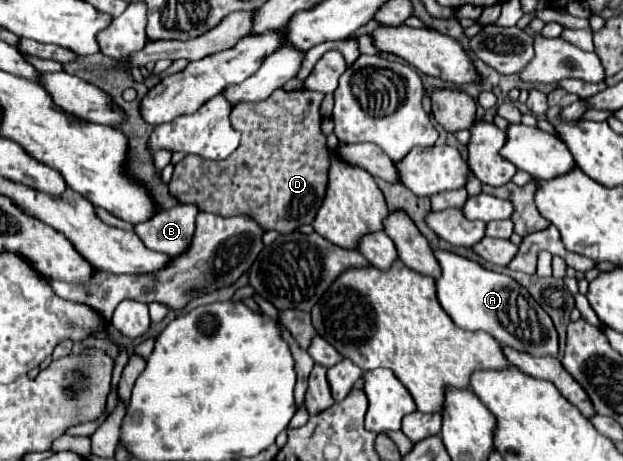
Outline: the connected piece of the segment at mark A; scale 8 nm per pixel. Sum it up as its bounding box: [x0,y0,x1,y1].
[434,251,558,357]

